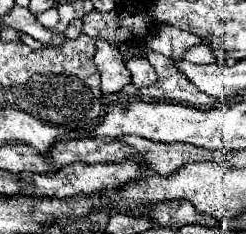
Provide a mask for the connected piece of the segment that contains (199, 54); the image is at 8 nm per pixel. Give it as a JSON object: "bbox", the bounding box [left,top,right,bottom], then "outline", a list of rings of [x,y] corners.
{"bbox":[184,43,218,63],"outline":[[[200,43],[200,45],[192,47],[192,49],[188,49],[184,53],[184,59],[192,61],[192,63],[218,63],[216,53],[206,43]]]}

